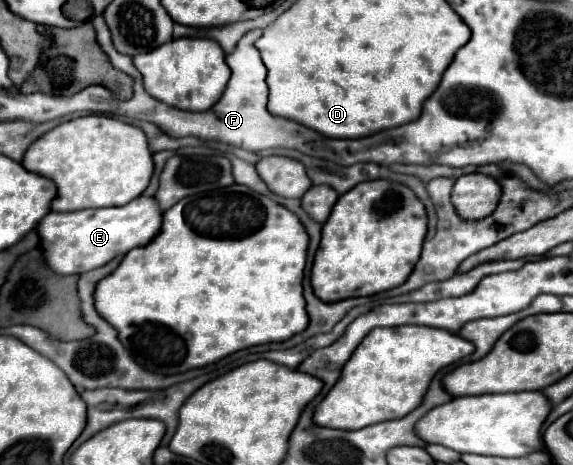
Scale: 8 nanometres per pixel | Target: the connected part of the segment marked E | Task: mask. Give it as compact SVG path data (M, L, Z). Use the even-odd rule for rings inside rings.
M138 196L136 200L114 208L50 212L38 222L36 232L40 236L40 250L46 264L50 264L50 270L60 276L70 276L100 268L118 254L124 256L128 250L148 244L148 240L158 234L160 224L162 212L156 200L148 196Z

